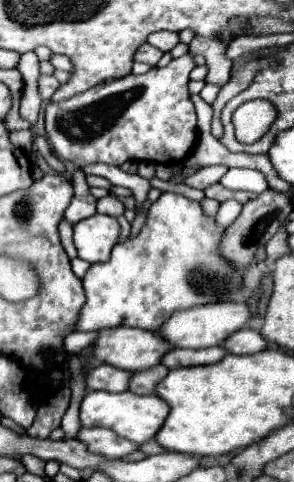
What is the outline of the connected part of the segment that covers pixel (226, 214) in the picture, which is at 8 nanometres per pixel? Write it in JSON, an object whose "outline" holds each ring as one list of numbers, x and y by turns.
{"outline":[[236,200,224,202,216,214,216,224,222,228,228,228,240,216,240,210,242,210,242,206]]}

